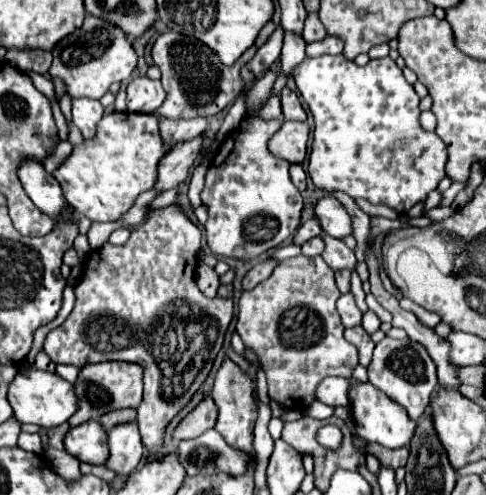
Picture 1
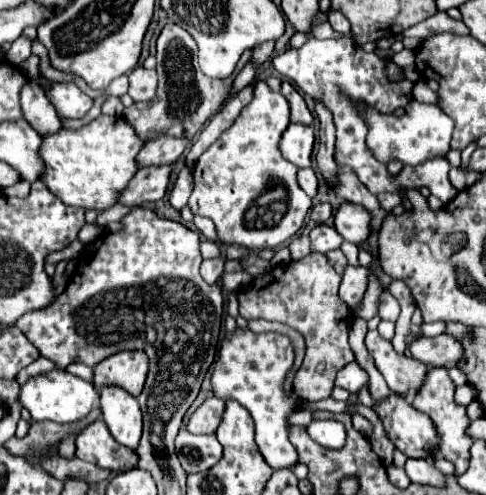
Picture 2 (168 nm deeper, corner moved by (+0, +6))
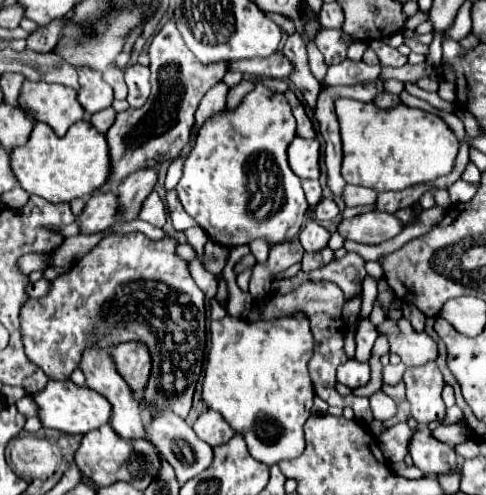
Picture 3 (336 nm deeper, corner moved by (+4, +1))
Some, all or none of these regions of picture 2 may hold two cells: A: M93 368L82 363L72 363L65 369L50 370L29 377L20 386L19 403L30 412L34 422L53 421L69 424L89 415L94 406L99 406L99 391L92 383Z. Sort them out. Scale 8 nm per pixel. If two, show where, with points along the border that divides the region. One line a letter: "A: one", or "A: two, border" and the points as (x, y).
A: two, border (64, 370), (68, 370), (81, 378), (91, 380)

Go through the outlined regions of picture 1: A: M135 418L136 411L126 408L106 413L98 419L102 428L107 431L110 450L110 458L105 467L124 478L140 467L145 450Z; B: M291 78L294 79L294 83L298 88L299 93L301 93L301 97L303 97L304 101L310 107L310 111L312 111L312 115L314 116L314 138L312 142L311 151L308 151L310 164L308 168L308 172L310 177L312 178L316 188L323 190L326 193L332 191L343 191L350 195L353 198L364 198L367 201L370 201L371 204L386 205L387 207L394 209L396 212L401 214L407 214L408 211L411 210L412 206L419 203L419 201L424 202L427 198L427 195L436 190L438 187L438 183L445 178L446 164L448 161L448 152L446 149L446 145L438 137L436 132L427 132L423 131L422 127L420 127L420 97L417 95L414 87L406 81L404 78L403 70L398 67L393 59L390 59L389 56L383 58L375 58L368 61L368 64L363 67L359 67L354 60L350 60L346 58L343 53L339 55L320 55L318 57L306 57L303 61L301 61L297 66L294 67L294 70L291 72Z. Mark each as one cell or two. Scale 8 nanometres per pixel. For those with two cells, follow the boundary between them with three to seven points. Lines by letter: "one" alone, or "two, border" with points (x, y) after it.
A: two, border (134, 422), (119, 422), (107, 431)
B: one

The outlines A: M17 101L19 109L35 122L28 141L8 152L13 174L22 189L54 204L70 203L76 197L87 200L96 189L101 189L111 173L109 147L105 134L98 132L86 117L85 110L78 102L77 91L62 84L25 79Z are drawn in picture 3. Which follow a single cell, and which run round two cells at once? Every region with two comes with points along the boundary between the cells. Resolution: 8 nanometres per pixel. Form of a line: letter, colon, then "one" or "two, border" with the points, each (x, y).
A: two, border (86, 118), (76, 121), (61, 135), (58, 135), (42, 121), (35, 123)

